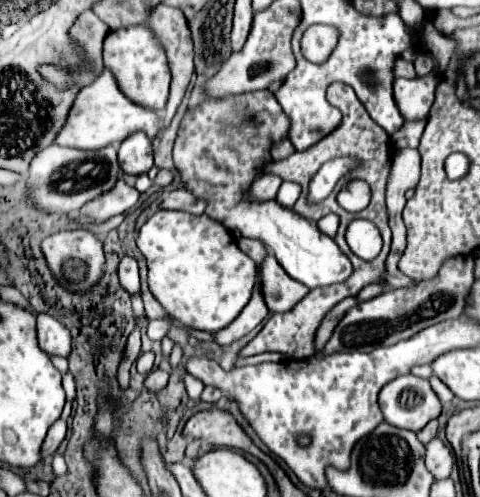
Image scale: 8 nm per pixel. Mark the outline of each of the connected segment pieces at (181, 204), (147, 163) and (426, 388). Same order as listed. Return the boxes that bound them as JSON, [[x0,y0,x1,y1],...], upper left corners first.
[[159,190,205,214],[117,132,153,176],[379,374,441,432]]

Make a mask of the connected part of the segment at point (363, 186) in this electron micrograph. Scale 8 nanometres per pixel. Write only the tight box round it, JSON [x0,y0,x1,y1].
[337,178,371,212]

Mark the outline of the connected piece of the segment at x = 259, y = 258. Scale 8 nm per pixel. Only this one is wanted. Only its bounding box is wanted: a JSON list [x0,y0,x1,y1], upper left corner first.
[237,238,267,268]

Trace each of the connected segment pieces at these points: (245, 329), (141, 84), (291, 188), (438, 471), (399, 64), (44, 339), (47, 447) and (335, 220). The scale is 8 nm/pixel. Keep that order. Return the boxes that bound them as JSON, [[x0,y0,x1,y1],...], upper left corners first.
[[213,278,269,346],[103,24,171,112],[277,182,301,208],[425,438,455,480],[393,58,415,78],[37,316,71,356],[39,420,67,458],[317,214,339,238]]

